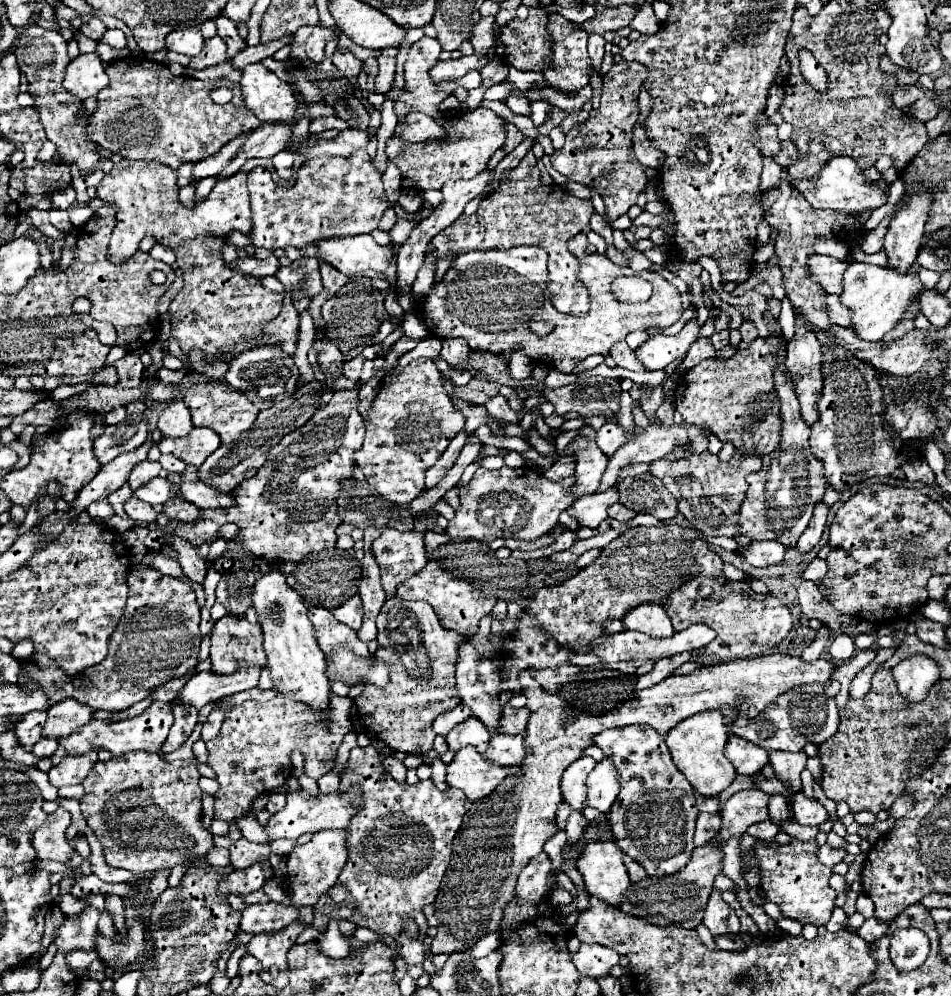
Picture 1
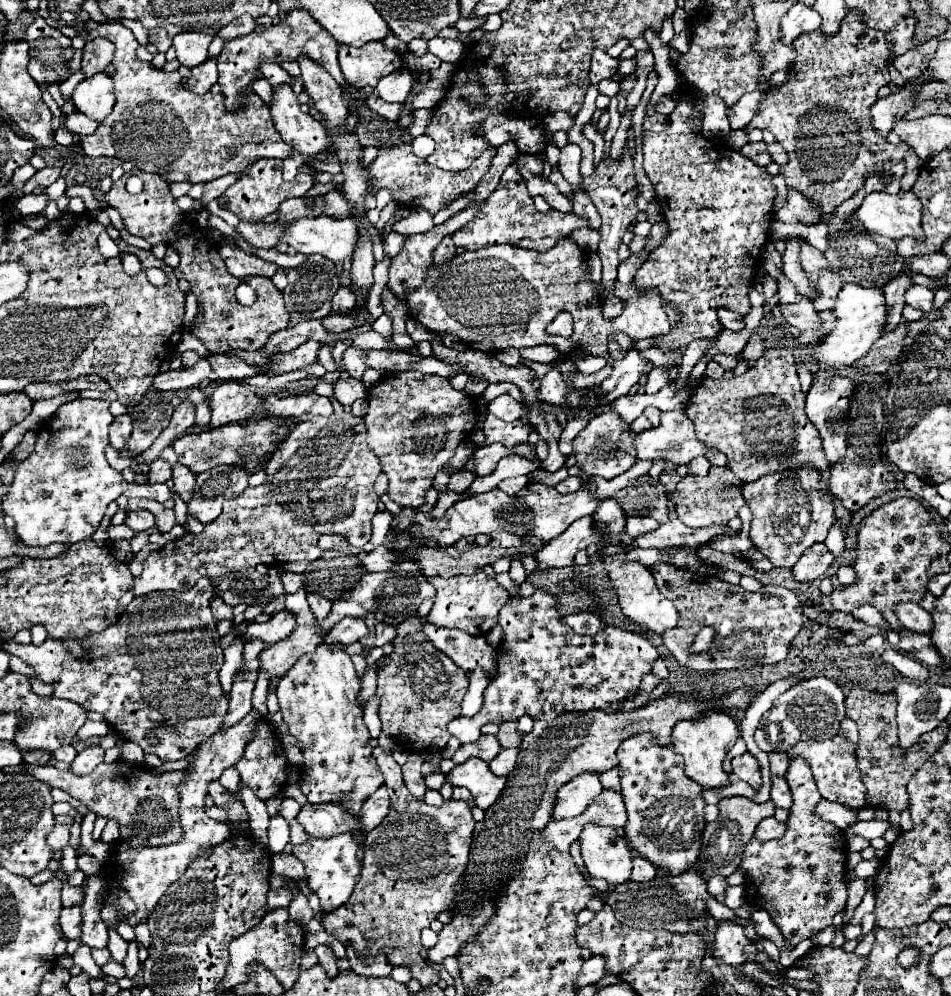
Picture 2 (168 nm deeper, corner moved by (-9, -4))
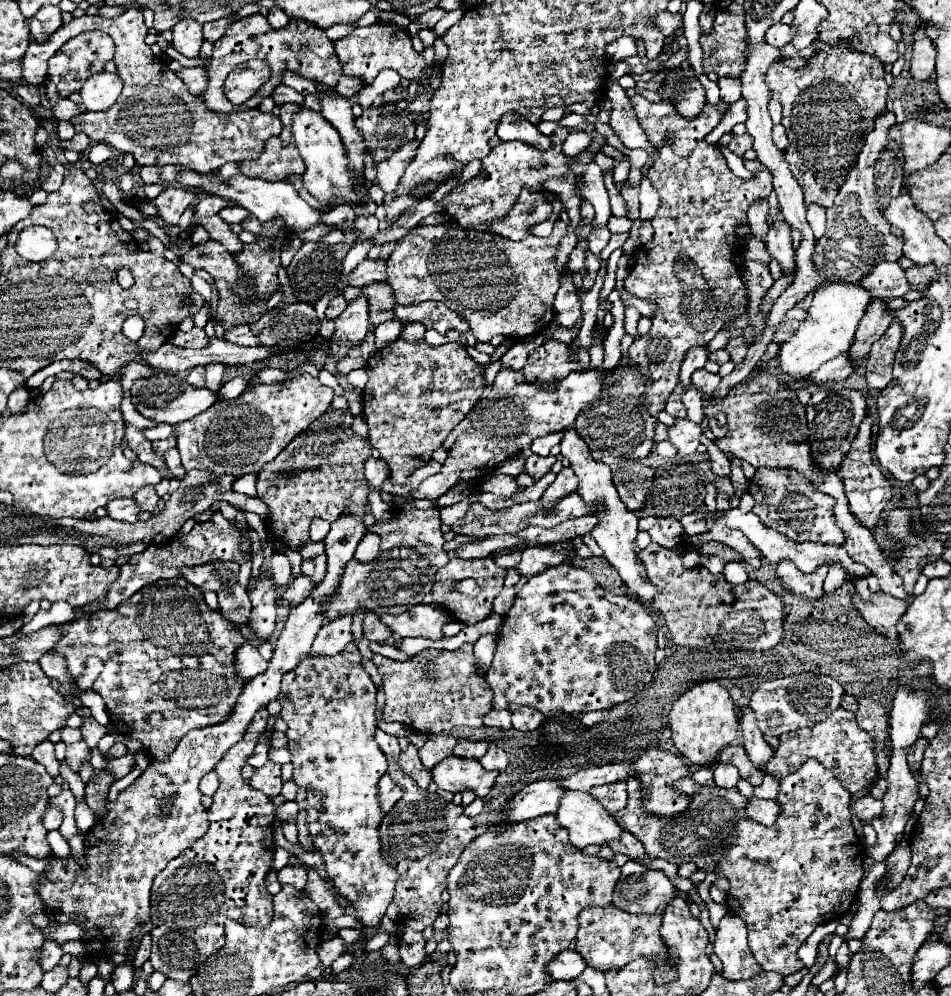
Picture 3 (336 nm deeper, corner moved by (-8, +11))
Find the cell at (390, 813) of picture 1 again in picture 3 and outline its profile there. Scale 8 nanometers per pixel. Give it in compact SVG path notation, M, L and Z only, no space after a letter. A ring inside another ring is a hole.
M379 730L375 732L375 742L385 752L389 760L389 774L397 780L397 784L403 788L403 798L395 808L385 814L379 834L383 842L383 858L395 866L395 870L401 874L395 886L393 903L401 908L401 916L407 918L407 950L403 950L401 960L415 968L425 962L425 938L423 930L435 922L435 918L441 914L441 892L447 888L447 874L457 864L461 852L471 844L471 840L481 834L481 830L475 826L475 820L463 814L461 804L449 804L437 794L423 792L409 776L399 774L401 768L397 764L399 758L399 744L395 736L389 736L387 732Z

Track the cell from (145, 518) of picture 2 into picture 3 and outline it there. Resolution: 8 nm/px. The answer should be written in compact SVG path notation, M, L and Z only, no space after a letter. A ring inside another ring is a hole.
M133 498L111 500L105 506L105 510L113 520L121 520L121 522L137 522L139 520L139 506L133 502Z

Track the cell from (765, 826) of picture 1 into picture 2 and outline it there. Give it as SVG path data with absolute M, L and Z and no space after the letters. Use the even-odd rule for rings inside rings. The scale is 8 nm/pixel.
M766 817L766 819L758 825L754 837L756 837L756 839L762 839L762 841L770 841L770 839L782 837L784 831L786 831L786 825L784 825L784 823L778 823L774 817Z

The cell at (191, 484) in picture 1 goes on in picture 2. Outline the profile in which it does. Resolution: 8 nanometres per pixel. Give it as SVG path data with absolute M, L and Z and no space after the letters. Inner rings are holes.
M176 463L172 469L172 479L174 479L174 487L176 493L188 503L194 497L194 483L196 483L196 475L186 467Z

